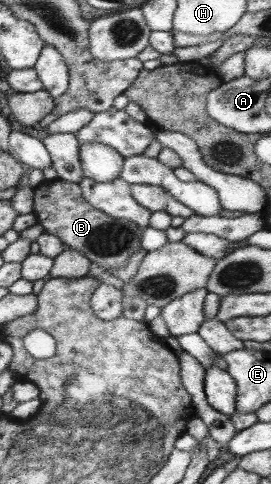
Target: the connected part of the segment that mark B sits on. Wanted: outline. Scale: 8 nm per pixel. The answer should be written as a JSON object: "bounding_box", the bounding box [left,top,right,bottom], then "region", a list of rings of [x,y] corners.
{"bounding_box":[33,178,143,271],"region":[[[59,178],[43,181],[34,189],[33,212],[37,216],[38,223],[43,226],[44,233],[57,236],[67,248],[80,252],[105,271],[123,267],[130,260],[130,256],[134,256],[138,250],[142,250],[140,242],[142,242],[143,228],[131,220],[115,219],[94,208],[82,197],[81,188],[78,184],[72,184],[72,182],[66,182]]]}

